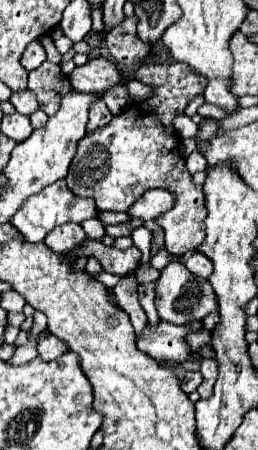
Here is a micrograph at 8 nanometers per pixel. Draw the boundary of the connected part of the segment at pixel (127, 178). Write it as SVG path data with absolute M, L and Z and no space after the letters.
M144 63L136 71L136 79L150 85L152 97L132 103L128 111L112 117L108 125L80 139L66 183L74 195L92 197L100 211L126 211L130 203L148 189L162 187L170 191L174 195L172 209L154 221L164 231L166 249L170 253L184 255L194 251L206 237L206 207L202 189L192 183L192 175L186 171L174 119L196 95L202 95L206 79L202 79L202 75L194 75L194 71L186 71L182 63Z

